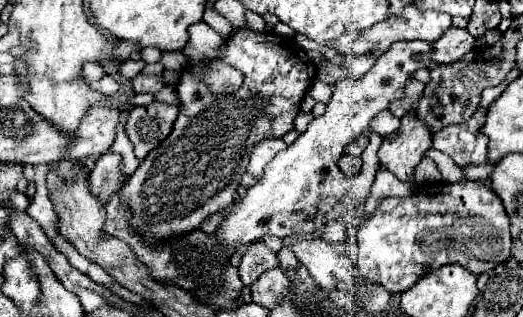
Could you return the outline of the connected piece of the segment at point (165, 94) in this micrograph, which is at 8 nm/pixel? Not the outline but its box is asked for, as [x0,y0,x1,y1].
[154,86,180,106]

